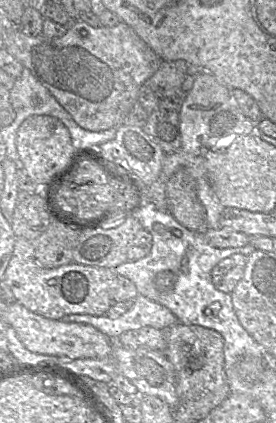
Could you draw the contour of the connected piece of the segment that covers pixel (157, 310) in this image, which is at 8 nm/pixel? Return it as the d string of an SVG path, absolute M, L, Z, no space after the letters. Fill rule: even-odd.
M139 294L133 300L132 307L116 319L110 319L106 315L70 314L60 320L91 325L110 339L117 339L122 333L130 330L143 327L163 330L178 323L177 317L168 308Z

